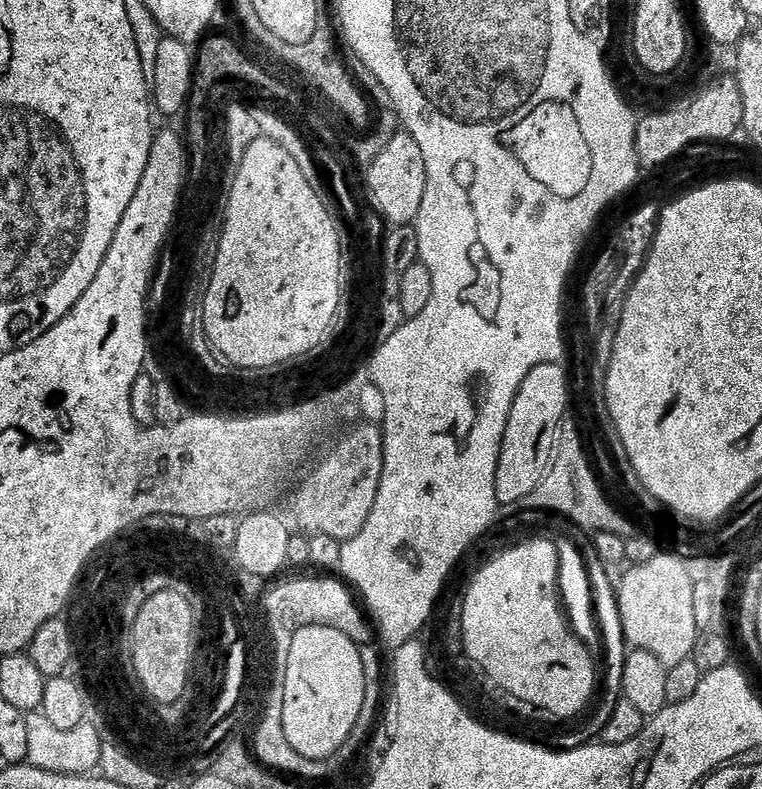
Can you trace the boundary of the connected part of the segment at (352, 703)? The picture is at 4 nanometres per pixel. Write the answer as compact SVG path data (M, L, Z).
M306 626L294 634L283 679L284 701L279 701L278 707L282 714L286 742L290 742L290 746L302 754L302 758L328 760L337 755L341 746L350 738L358 722L358 714L362 714L362 698L366 698L366 678L369 675L364 669L364 656L360 653L360 647L357 641L342 634L342 630L334 630L330 626Z

